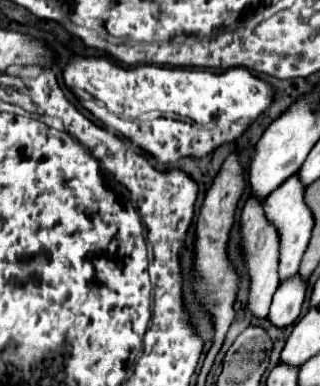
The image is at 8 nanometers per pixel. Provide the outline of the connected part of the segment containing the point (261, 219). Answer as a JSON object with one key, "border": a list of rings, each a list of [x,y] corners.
{"border":[[[251,197],[241,213],[241,229],[243,229],[243,253],[247,257],[247,267],[251,275],[251,295],[247,307],[255,317],[265,317],[271,307],[271,297],[279,287],[279,235],[275,233],[275,225],[267,221],[267,213],[263,213],[265,199]]]}

